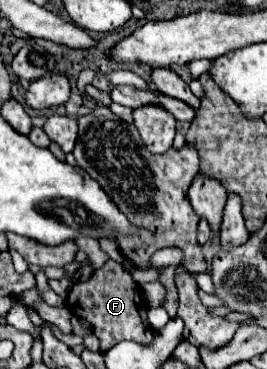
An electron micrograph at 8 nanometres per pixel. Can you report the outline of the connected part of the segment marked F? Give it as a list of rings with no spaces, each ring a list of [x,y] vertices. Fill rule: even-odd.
[[[108,260],[102,268],[98,268],[92,280],[74,282],[68,292],[68,308],[78,318],[84,318],[92,324],[92,332],[100,340],[100,352],[110,350],[120,340],[134,340],[140,344],[148,344],[154,338],[154,330],[146,318],[146,302],[140,294],[138,284],[132,276],[122,268],[122,264]]]

